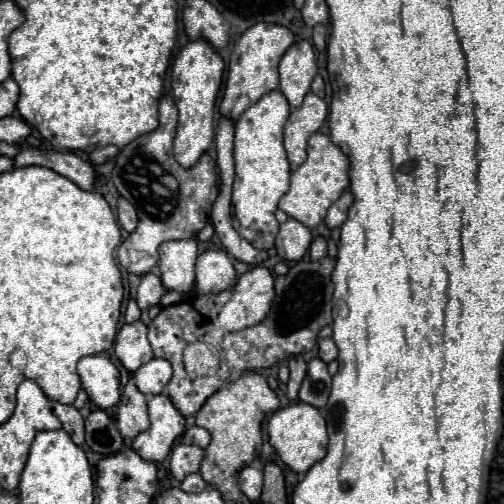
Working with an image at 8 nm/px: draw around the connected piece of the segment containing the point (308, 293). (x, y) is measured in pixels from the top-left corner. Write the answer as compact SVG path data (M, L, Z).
M323 257L319 261L303 259L289 269L287 275L275 279L275 299L267 317L245 331L229 333L221 341L229 369L237 371L255 371L277 365L289 355L299 355L311 351L317 343L317 333L321 327L331 325L331 297L333 283L331 273L335 259Z

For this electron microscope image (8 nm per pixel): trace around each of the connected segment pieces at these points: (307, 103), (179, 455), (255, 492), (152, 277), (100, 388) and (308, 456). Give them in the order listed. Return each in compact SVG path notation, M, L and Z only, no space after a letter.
M307 93L301 107L293 109L285 123L285 151L293 165L305 161L307 139L317 133L327 119L327 103L315 93Z
M179 443L171 453L171 473L177 481L183 481L189 473L197 473L203 459L203 449L197 445Z
M251 465L245 467L239 473L239 487L251 501L257 501L261 495L261 489L263 489L263 471L259 471Z
M147 273L141 277L141 285L137 289L137 305L141 309L149 309L159 305L159 299L163 297L165 287L161 283L161 279L155 273Z
M89 355L77 363L81 385L87 391L90 401L99 409L109 409L121 398L119 371L111 359L103 355Z
M291 403L283 409L277 409L267 421L267 433L271 447L279 453L281 461L295 473L305 473L311 465L321 461L327 453L327 427L319 409L307 403Z

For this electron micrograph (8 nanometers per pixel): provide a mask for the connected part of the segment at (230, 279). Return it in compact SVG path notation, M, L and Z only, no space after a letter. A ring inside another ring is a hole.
M205 251L197 257L197 295L217 295L235 285L235 269L225 251Z

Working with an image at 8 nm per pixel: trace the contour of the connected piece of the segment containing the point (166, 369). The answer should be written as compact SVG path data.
M151 359L149 363L145 363L135 371L137 389L143 395L159 395L167 387L171 375L173 371L167 359Z

